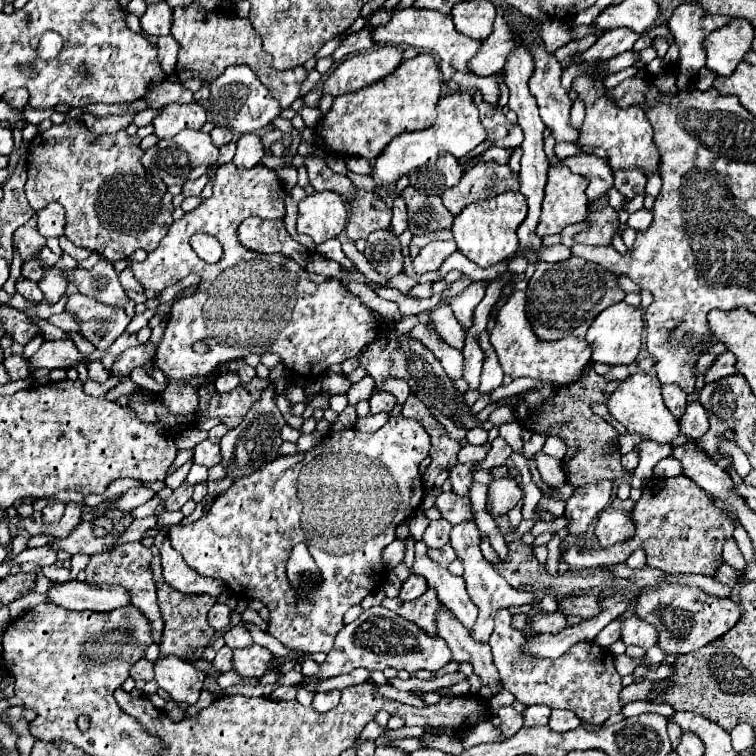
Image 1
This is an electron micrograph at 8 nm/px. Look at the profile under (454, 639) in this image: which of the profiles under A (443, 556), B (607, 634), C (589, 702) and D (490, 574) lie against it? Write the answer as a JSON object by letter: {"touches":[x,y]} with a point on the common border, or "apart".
{"A":"apart","B":"apart","C":{"touches":[495,665]},"D":{"touches":[474,639]}}

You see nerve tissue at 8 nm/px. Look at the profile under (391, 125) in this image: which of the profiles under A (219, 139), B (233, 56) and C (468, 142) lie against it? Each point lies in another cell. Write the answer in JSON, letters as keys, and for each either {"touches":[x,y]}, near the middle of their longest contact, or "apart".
{"A":"apart","B":"apart","C":{"touches":[413,131]}}

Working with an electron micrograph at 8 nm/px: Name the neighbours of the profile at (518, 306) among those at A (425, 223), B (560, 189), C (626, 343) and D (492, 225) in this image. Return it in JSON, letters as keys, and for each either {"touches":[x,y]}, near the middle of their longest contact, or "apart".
{"A":"apart","B":"apart","C":{"touches":[591,345]},"D":"apart"}

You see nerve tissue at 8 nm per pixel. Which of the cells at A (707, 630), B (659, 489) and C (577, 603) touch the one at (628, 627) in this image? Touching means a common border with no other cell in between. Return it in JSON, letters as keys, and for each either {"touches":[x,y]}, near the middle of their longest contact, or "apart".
{"A":{"touches":[651,625]},"B":"apart","C":"apart"}

